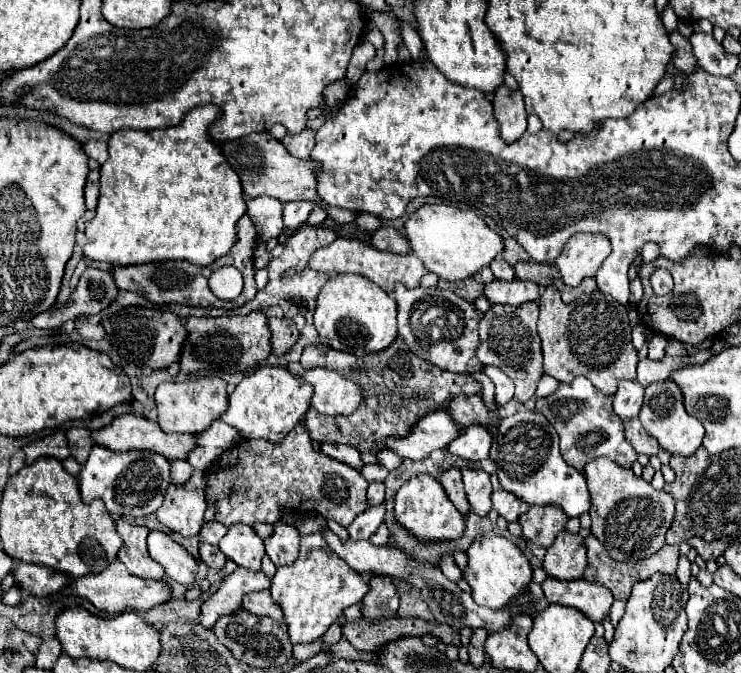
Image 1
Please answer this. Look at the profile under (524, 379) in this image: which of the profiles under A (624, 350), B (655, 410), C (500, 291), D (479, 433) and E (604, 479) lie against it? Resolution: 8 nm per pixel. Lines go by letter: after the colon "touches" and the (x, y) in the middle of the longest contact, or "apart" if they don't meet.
A: touches (540, 337)
B: apart
C: touches (515, 305)
D: apart
E: apart

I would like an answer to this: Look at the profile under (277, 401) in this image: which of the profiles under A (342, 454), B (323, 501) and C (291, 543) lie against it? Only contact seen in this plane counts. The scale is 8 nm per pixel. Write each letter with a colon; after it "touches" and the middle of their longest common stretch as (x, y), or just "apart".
A: apart
B: touches (271, 441)
C: apart

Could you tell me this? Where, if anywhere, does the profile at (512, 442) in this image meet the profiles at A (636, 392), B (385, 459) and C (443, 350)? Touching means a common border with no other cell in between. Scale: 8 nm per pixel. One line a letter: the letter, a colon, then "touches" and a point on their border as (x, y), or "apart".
A: apart
B: apart
C: apart

